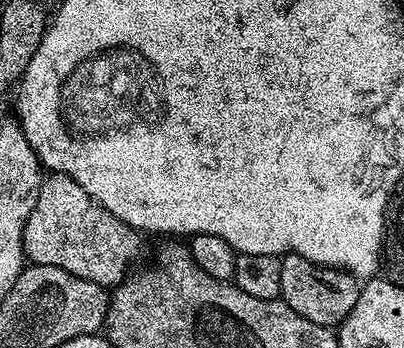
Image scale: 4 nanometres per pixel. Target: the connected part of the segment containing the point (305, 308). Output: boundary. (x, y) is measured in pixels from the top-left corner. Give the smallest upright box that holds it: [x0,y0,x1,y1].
[279,254,362,328]

